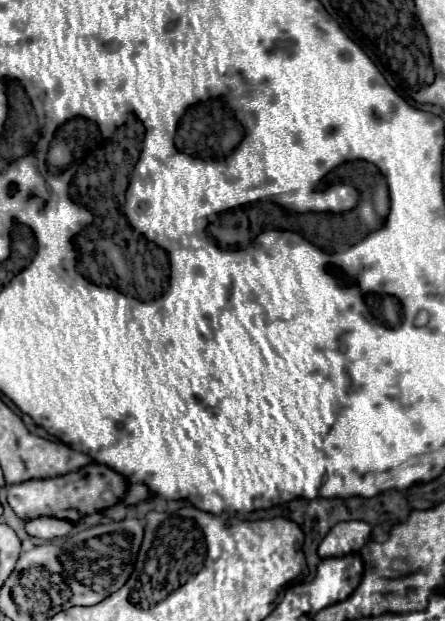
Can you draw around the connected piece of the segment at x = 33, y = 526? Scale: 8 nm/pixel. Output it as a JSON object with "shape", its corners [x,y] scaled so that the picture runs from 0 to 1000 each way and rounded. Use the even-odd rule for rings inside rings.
{"shape":[[[76,834],[76,837],[58,841],[58,857],[67,863],[94,866],[94,870],[148,863],[148,860],[157,860],[162,850],[166,850],[166,844],[157,844],[148,837],[130,837],[130,834]]]}

